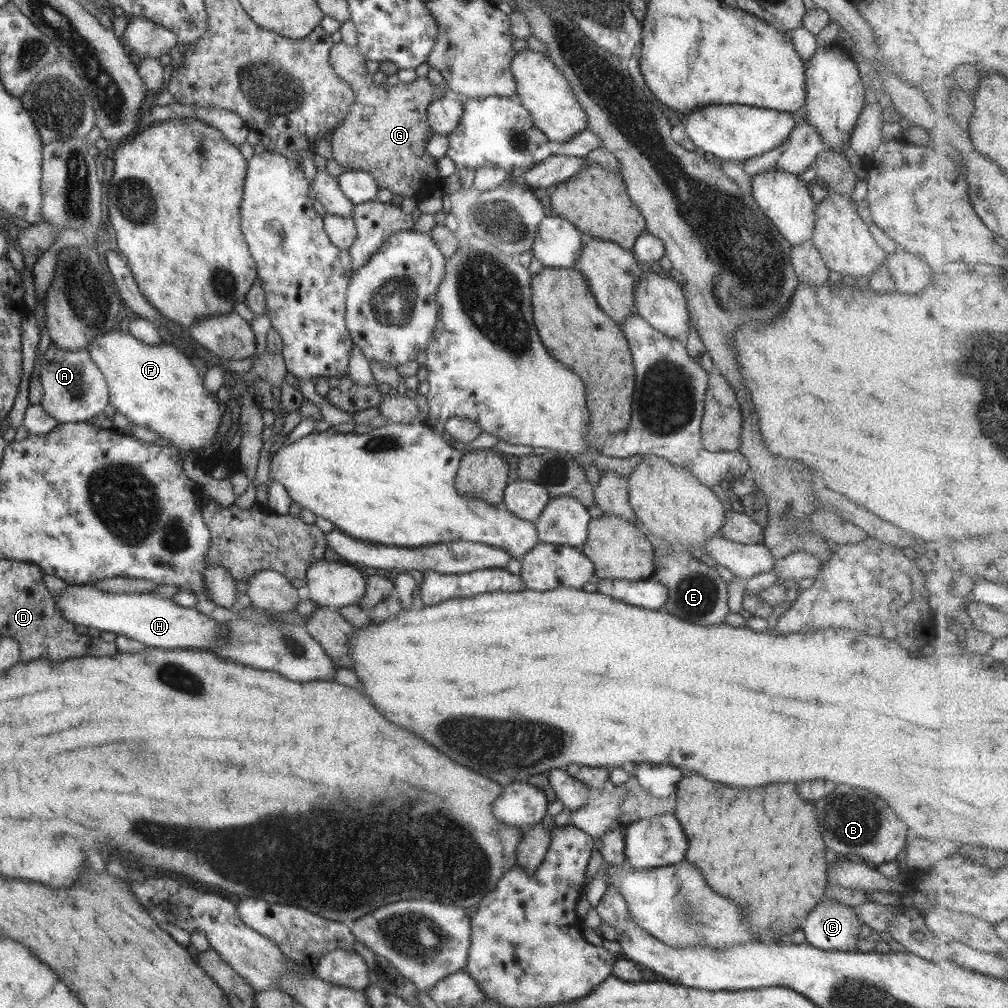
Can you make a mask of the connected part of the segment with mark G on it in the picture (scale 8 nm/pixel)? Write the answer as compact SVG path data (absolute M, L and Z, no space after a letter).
M333 43L328 61L335 75L347 82L355 93L345 118L326 139L330 142L333 160L344 171L368 173L375 180L377 189L388 189L403 199L419 200L441 189L436 160L425 154L425 144L434 133L427 124L425 110L430 102L444 96L445 85L433 86L425 77L417 77L408 83L397 82L392 87L375 85L356 45Z

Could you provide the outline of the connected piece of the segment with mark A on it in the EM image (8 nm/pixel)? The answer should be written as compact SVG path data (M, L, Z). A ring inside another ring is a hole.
M50 343L38 358L38 364L38 379L43 389L39 405L58 423L86 422L91 416L103 411L109 403L105 379L85 348L61 350Z

